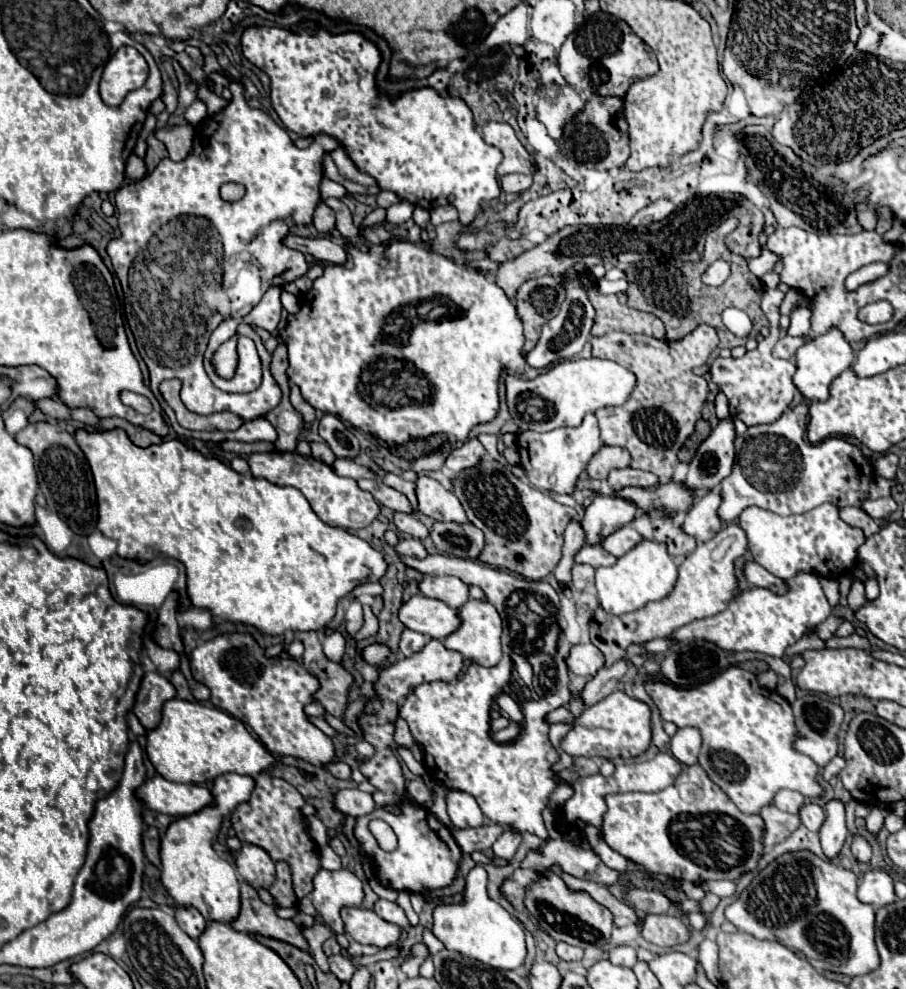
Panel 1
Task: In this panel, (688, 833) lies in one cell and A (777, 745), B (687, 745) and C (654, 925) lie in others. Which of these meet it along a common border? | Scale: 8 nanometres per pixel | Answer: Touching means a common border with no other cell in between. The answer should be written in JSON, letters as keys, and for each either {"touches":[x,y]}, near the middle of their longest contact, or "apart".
{"A":{"touches":[725,792]},"B":{"touches":[691,765]},"C":"apart"}

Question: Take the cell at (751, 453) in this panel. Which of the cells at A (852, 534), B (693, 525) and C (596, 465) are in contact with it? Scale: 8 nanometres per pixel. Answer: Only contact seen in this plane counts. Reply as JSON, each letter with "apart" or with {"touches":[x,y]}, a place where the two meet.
{"A":{"touches":[787,514]},"B":{"touches":[718,506]},"C":"apart"}

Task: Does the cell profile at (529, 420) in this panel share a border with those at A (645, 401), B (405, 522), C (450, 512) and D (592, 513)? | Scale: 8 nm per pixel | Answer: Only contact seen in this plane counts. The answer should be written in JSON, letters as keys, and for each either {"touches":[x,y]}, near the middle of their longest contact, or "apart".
{"A":{"touches":[625,368]},"B":"apart","C":"apart","D":"apart"}

